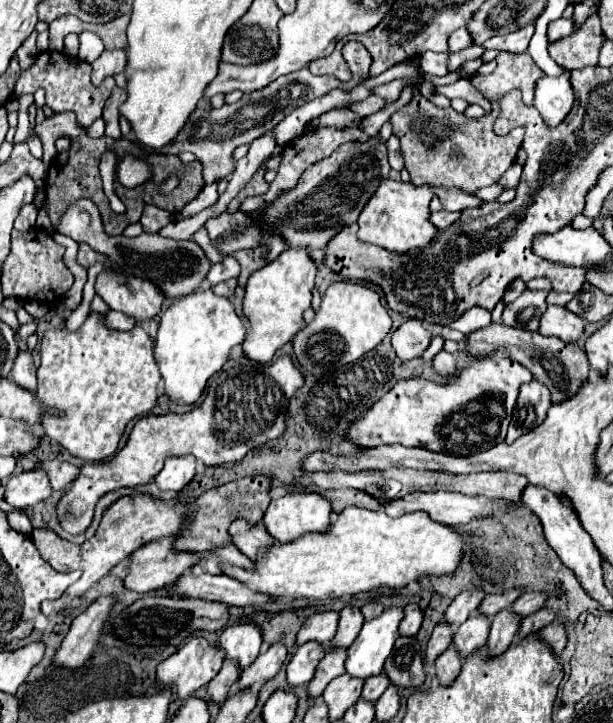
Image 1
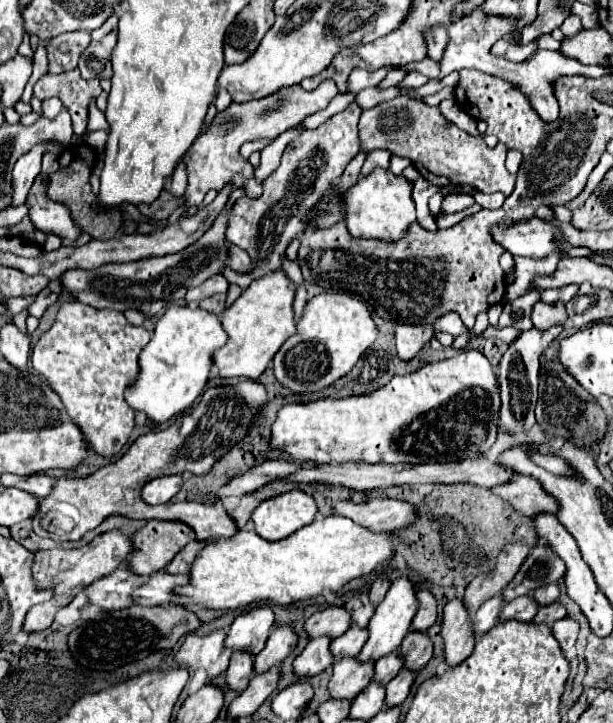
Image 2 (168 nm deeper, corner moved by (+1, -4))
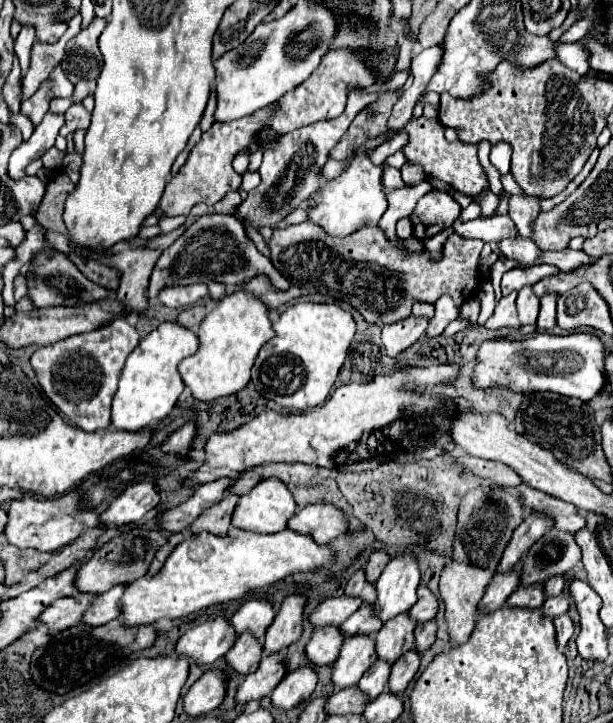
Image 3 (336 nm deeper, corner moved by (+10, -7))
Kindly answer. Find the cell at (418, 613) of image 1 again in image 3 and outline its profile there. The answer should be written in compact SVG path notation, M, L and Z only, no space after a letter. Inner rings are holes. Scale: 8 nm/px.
M421 585L421 587L417 589L417 595L419 595L417 603L409 609L411 619L415 619L417 623L431 621L431 619L437 615L437 607L439 607L435 595L433 595L425 585Z

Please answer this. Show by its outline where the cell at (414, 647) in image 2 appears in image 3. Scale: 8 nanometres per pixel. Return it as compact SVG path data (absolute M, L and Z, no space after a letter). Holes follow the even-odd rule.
M435 619L427 621L427 623L419 623L415 629L415 649L419 653L423 653L425 649L429 649L435 641L435 633L437 633L437 623Z

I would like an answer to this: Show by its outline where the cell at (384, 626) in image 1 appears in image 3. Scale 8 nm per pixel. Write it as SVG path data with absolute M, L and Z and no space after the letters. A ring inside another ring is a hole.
M399 553L391 557L385 565L381 577L377 579L377 615L387 621L393 615L407 613L409 607L417 601L419 587L419 565L413 553Z

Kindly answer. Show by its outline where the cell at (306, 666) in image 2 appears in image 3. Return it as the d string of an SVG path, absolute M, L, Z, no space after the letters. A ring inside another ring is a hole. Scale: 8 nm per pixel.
M327 625L327 627L317 629L313 633L311 641L307 643L309 661L313 665L331 665L339 655L339 647L341 647L343 639L345 639L345 635L335 625Z

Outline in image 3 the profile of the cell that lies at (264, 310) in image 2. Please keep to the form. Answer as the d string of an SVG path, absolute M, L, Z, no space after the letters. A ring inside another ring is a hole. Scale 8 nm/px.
M239 289L231 295L225 295L217 307L201 321L197 337L199 349L191 357L183 359L177 367L183 385L191 389L195 399L205 403L235 395L249 383L251 367L261 345L273 337L269 309L259 299L253 299L253 295Z

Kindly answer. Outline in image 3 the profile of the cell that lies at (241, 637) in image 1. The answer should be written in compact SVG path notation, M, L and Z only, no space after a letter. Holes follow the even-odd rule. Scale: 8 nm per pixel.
M247 599L239 611L231 617L231 625L235 627L237 635L243 631L253 631L259 639L263 639L265 631L275 619L275 609L267 599Z

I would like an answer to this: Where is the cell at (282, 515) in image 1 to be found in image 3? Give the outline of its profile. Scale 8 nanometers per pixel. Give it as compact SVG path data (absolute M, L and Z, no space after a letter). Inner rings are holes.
M275 477L261 479L235 505L233 527L253 533L277 533L293 517L297 505L287 485Z

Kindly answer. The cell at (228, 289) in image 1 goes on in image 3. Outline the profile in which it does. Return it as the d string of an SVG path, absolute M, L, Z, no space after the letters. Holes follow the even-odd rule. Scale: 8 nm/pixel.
M195 305L195 307L189 307L189 309L181 311L179 317L177 317L177 323L179 323L181 327L189 329L189 331L197 331L197 327L199 327L199 323L205 319L205 315L207 315L207 309Z

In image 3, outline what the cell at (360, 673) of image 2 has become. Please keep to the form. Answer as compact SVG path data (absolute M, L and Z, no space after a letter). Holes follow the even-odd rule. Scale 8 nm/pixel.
M371 635L347 637L341 645L341 655L333 663L333 685L337 689L353 687L361 675L377 661L375 643Z

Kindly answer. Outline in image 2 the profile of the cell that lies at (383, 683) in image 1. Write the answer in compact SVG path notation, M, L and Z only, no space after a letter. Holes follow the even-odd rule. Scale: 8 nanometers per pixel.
M398 650L392 652L390 656L384 656L374 664L374 678L378 684L388 684L398 672L402 670L402 658L398 656Z

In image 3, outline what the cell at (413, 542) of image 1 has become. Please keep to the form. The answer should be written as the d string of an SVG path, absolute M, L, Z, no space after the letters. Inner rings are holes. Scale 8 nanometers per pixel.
M233 527L225 537L201 531L179 543L157 575L145 575L125 587L125 593L119 599L119 621L125 627L139 627L149 625L159 617L185 617L217 603L241 599L243 593L265 589L297 571L307 573L321 565L329 565L333 559L335 553L327 545L317 545L309 535L289 529L277 531L275 535L257 535Z

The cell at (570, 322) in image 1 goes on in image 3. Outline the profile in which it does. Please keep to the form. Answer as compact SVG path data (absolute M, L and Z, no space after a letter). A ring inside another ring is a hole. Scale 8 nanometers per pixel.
M523 287L517 295L517 311L521 325L533 325L537 321L539 311L539 297L533 293L531 287Z

